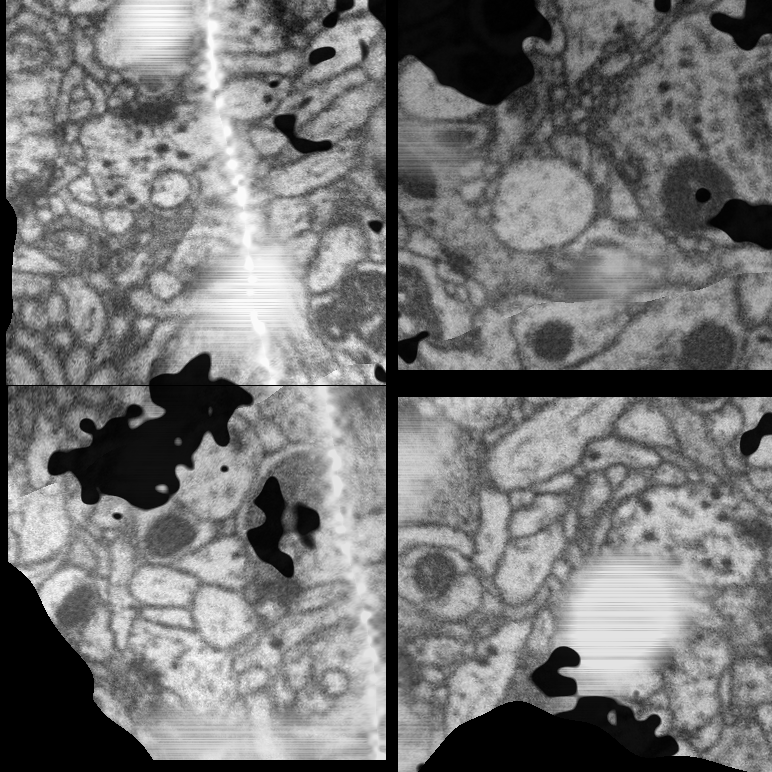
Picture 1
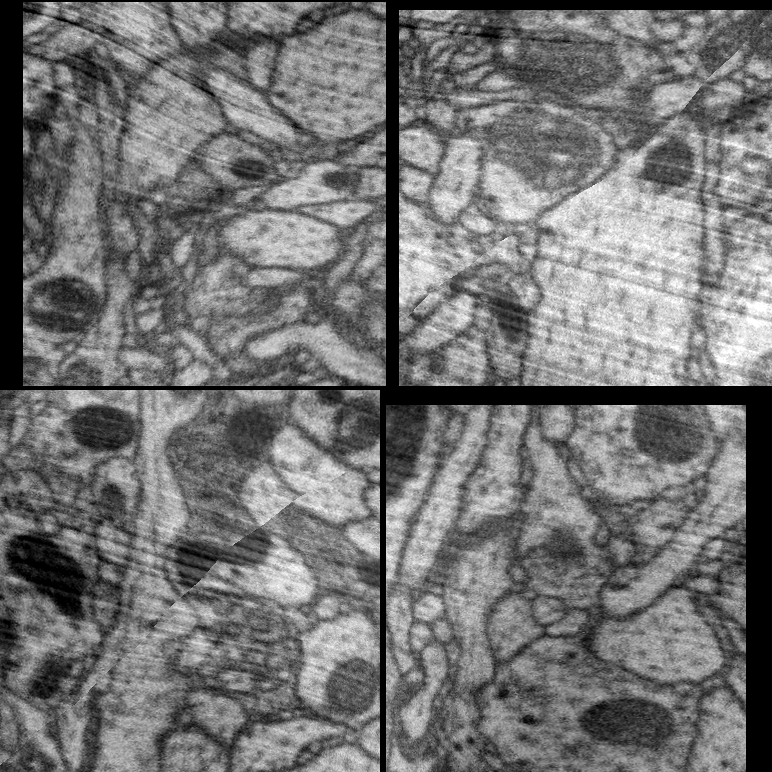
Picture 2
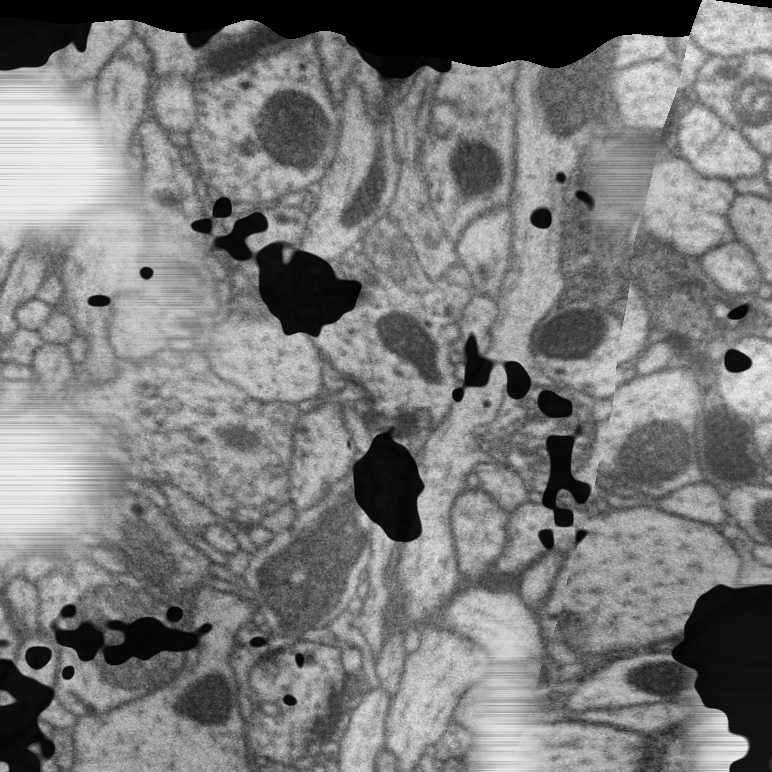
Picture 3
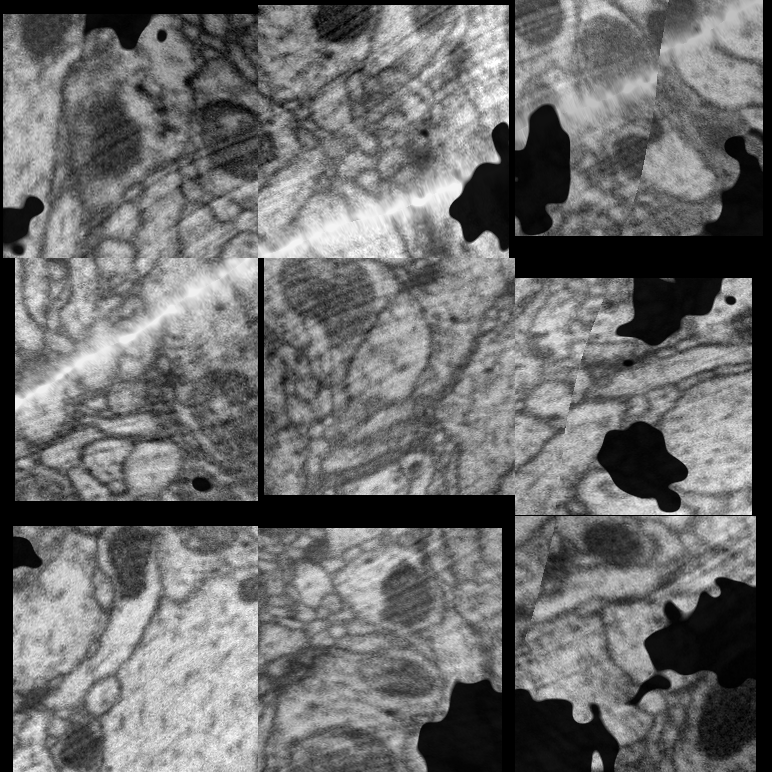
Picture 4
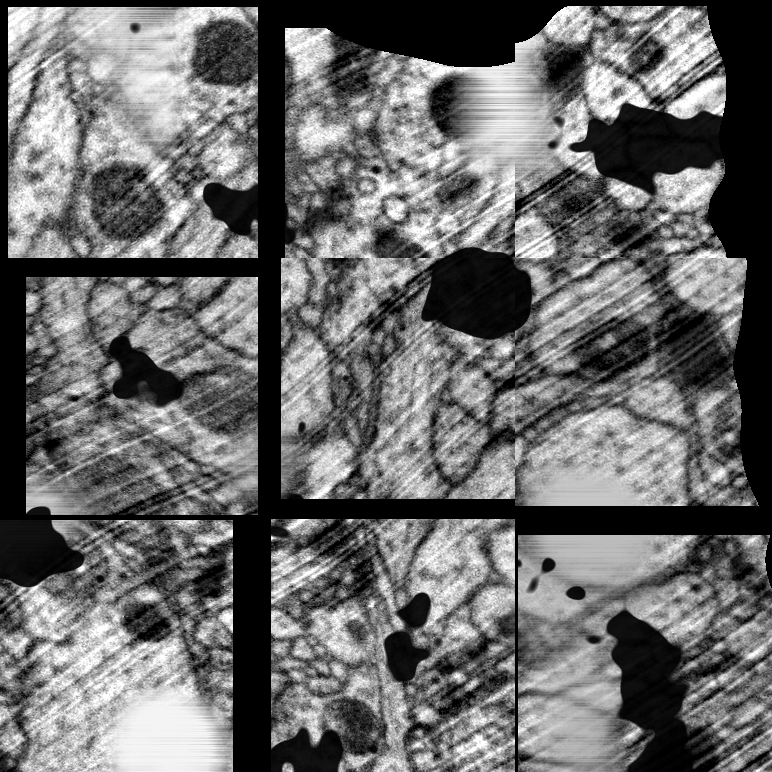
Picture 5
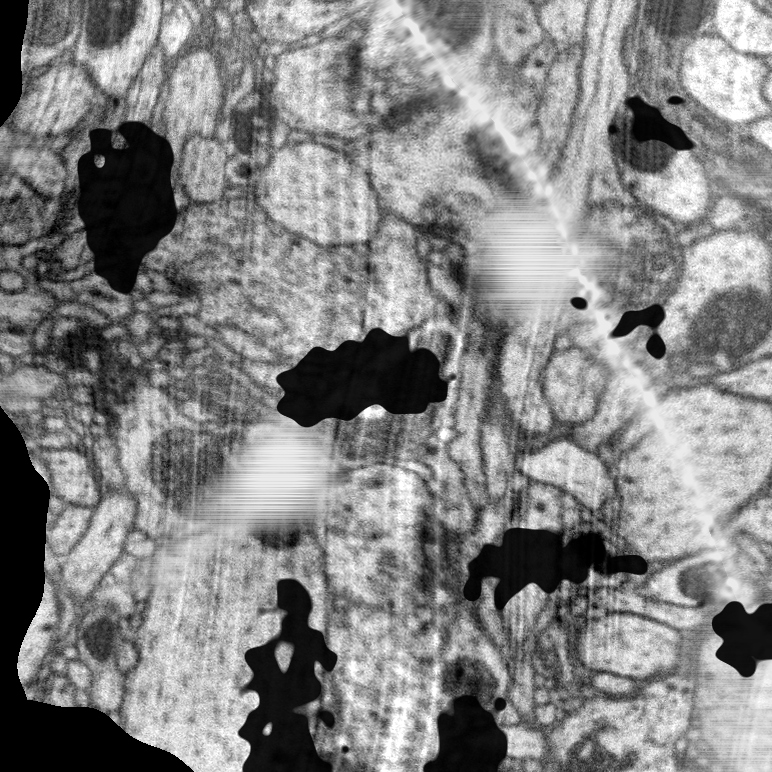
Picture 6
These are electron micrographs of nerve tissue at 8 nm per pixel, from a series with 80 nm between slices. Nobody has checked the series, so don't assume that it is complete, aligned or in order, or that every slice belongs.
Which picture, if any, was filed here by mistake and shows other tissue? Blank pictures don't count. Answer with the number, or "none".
1

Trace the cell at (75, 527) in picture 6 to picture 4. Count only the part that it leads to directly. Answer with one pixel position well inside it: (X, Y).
(92, 492)

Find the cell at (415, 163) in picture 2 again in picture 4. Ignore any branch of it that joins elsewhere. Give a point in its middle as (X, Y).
(104, 459)

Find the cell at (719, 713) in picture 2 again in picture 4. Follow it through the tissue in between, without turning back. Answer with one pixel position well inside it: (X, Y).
(395, 358)

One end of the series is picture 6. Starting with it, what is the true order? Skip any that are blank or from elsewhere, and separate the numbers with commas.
6, 3, 2, 5, 4

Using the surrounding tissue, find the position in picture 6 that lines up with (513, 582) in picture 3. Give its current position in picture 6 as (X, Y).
(605, 445)

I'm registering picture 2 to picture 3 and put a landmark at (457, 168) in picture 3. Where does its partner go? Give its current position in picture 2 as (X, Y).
(84, 424)

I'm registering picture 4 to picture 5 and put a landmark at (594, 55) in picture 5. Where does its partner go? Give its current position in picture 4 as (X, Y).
(704, 2)

